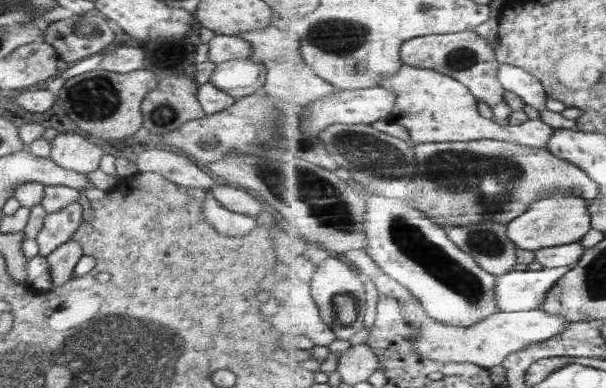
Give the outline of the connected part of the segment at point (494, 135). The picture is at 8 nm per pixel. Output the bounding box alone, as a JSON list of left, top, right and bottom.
[382,64,556,148]

